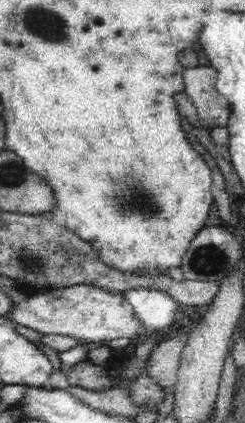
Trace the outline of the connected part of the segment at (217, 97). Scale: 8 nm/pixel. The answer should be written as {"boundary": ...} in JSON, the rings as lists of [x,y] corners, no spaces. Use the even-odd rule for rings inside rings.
{"boundary":[[[197,67],[185,70],[185,93],[193,101],[197,114],[205,120],[219,120],[223,126],[229,118],[227,108],[221,108],[221,95],[216,89],[217,71],[213,67]]]}

